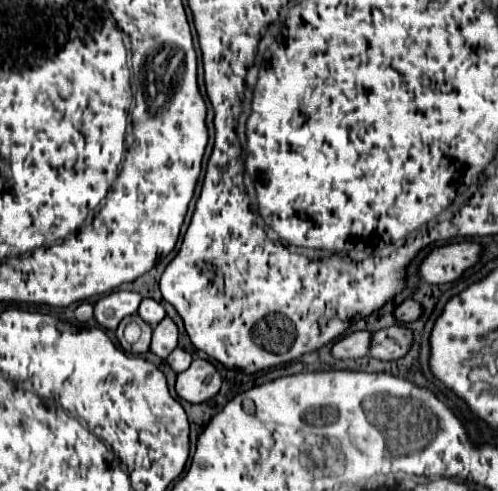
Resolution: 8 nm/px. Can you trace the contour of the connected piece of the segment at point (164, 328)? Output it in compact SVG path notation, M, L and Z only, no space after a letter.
M164 317L152 333L152 347L150 351L156 353L158 357L166 359L178 345L178 327L170 317Z

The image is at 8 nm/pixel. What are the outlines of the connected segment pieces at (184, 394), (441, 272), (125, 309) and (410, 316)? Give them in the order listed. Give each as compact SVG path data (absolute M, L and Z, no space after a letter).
M194 359L192 365L178 373L176 393L188 403L204 403L212 399L222 387L222 375L214 363L206 359Z
M472 241L434 247L418 265L424 283L450 283L478 261L482 247Z
M112 291L110 295L102 297L94 305L94 319L104 327L104 329L116 329L118 323L134 315L138 311L142 297L134 291Z
M406 299L406 301L402 301L396 309L394 309L394 317L398 319L398 323L410 323L410 321L416 321L418 317L420 317L420 313L422 313L422 307L416 303L416 301L412 301L412 299Z

